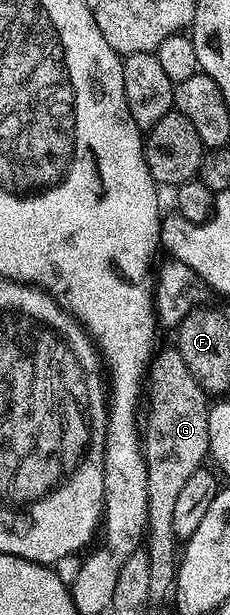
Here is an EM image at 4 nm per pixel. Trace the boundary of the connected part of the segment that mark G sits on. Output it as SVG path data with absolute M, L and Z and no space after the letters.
M170 346L157 353L152 364L152 371L148 376L148 400L150 396L150 413L144 416L144 455L148 470L148 533L145 537L145 547L148 550L149 577L152 582L151 593L166 592L175 587L178 578L180 560L180 542L175 539L172 530L172 510L176 506L176 497L180 495L180 486L196 474L198 468L203 467L204 461L210 455L208 442L208 414L211 401L205 390L192 378L188 366L184 366L184 358L180 358L177 347Z

